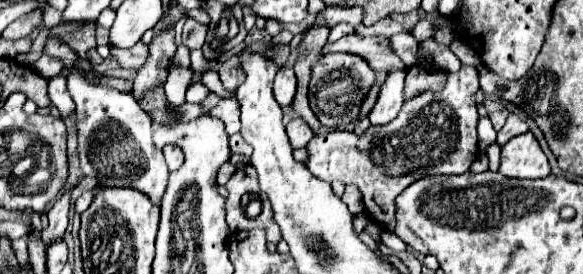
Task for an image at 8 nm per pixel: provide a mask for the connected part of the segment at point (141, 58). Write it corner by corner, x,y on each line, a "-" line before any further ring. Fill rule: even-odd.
138,42
134,48
130,50
120,50
120,48
110,48
112,56
116,56
116,60
124,66
124,68
130,68
130,70
136,70
142,68
142,64
146,62
148,58
148,46
144,46
142,42

